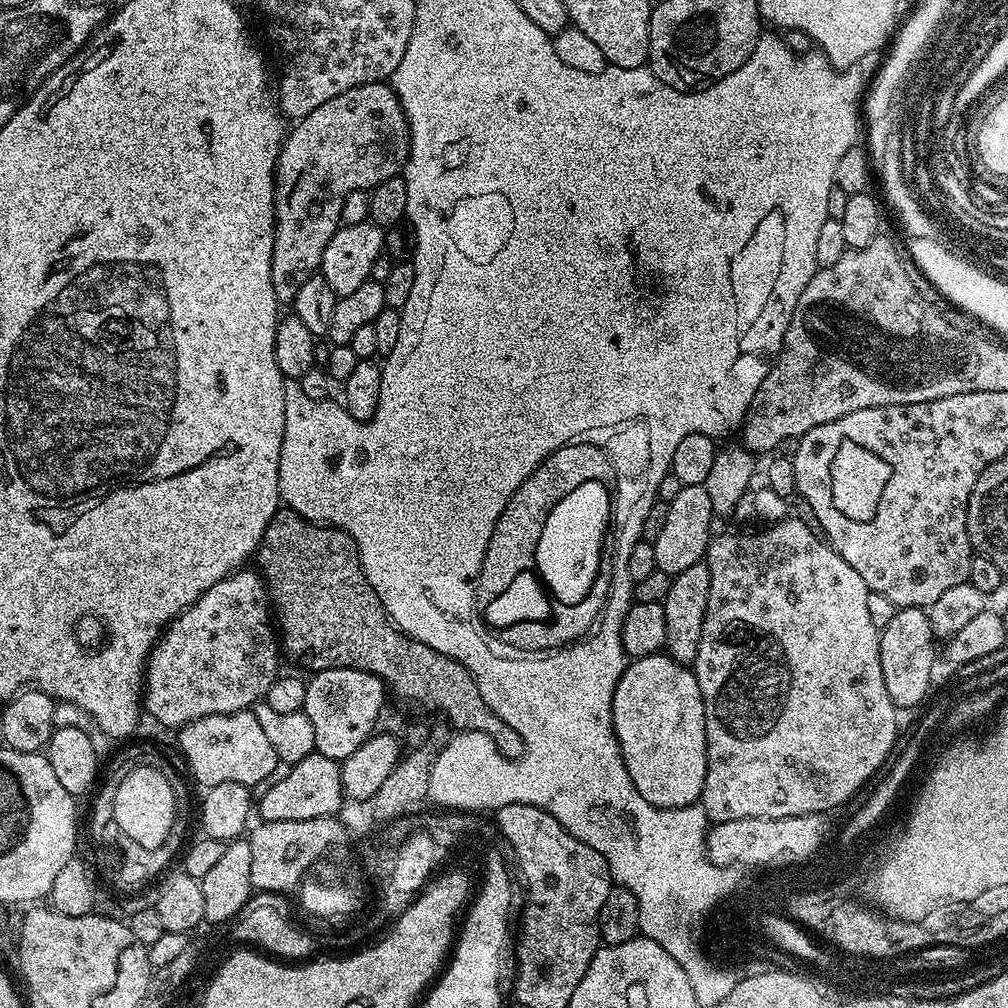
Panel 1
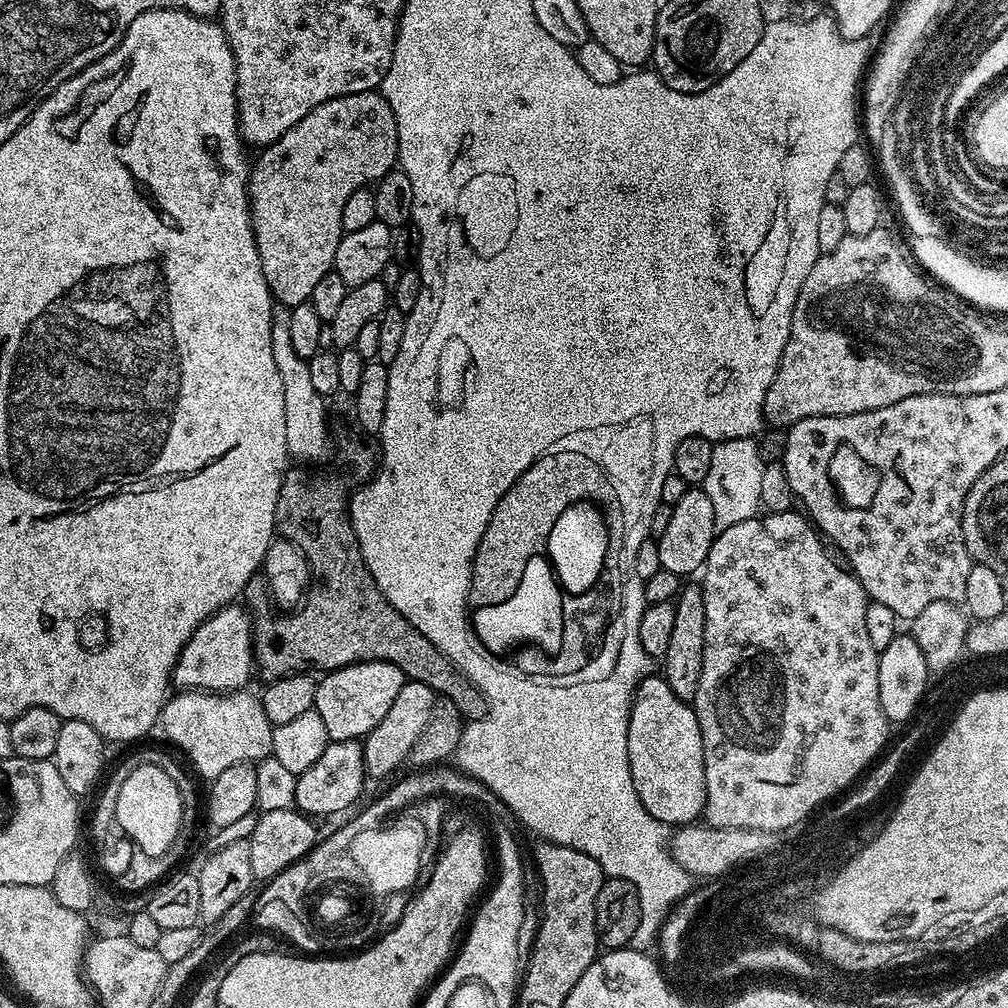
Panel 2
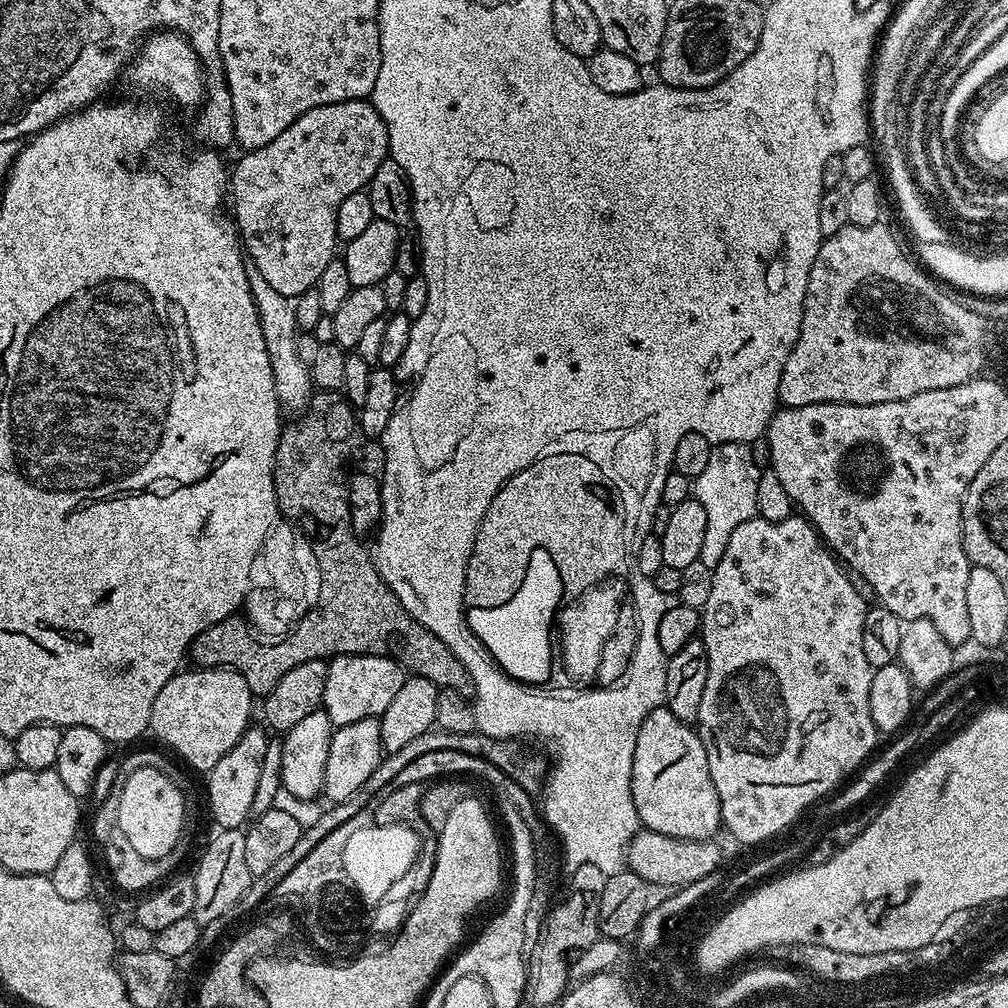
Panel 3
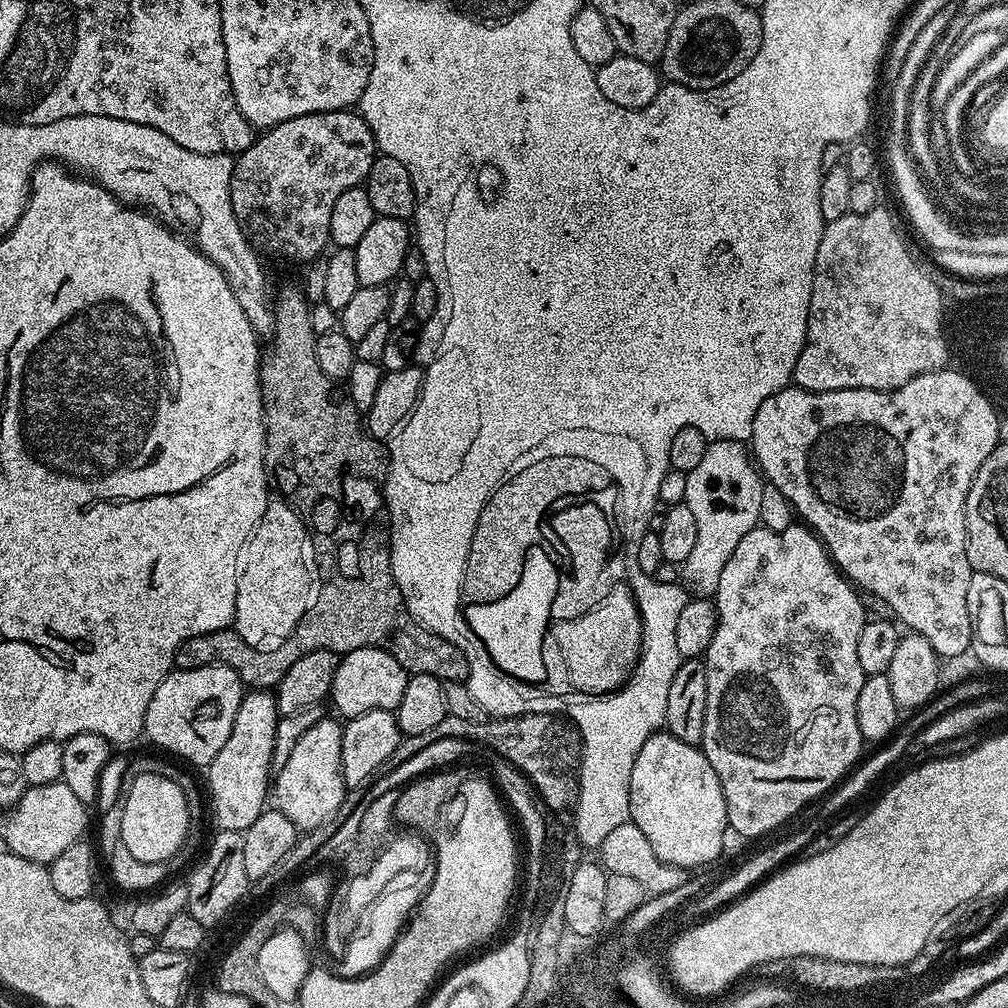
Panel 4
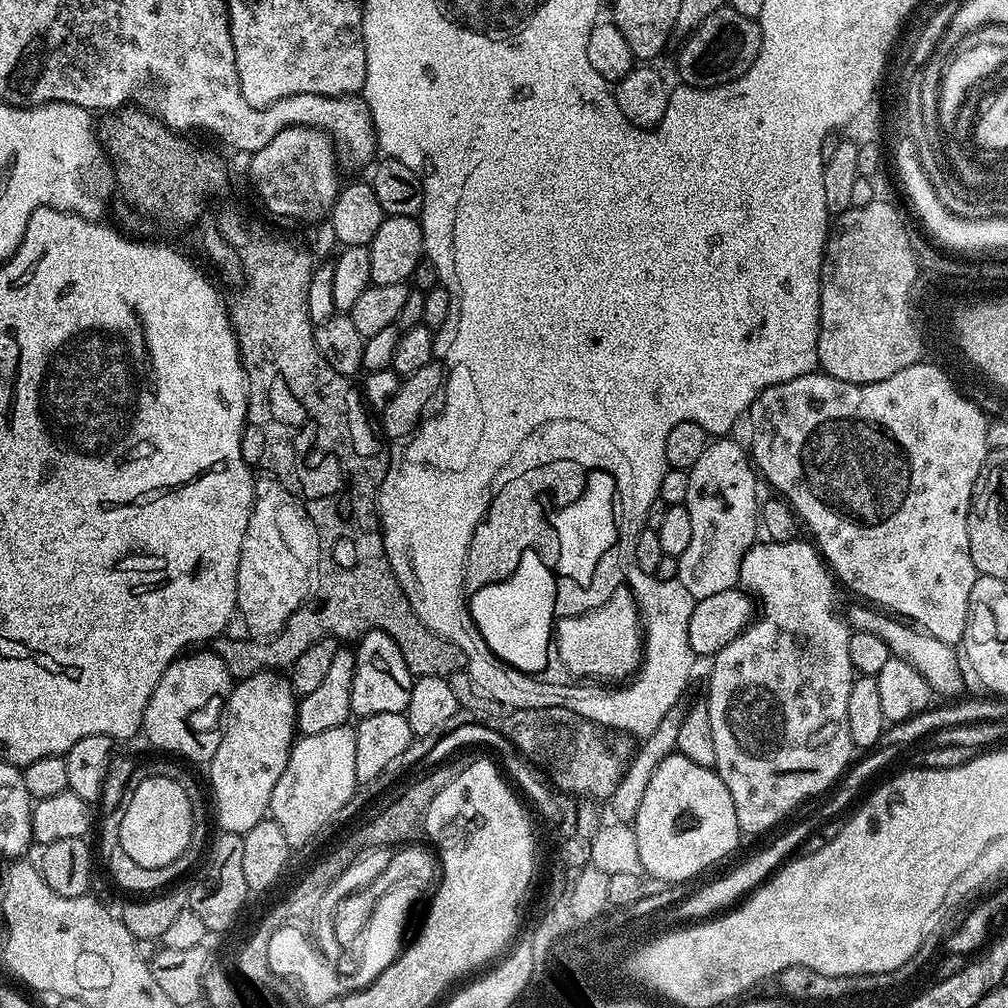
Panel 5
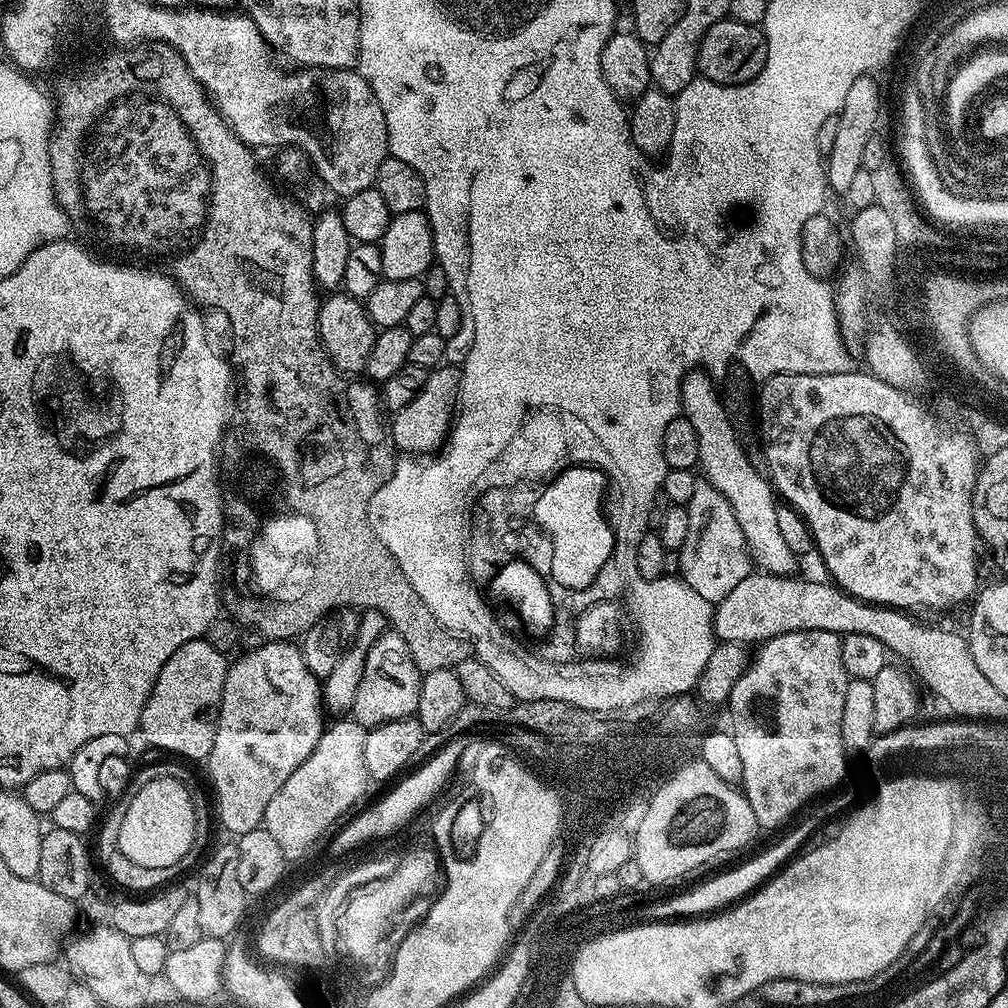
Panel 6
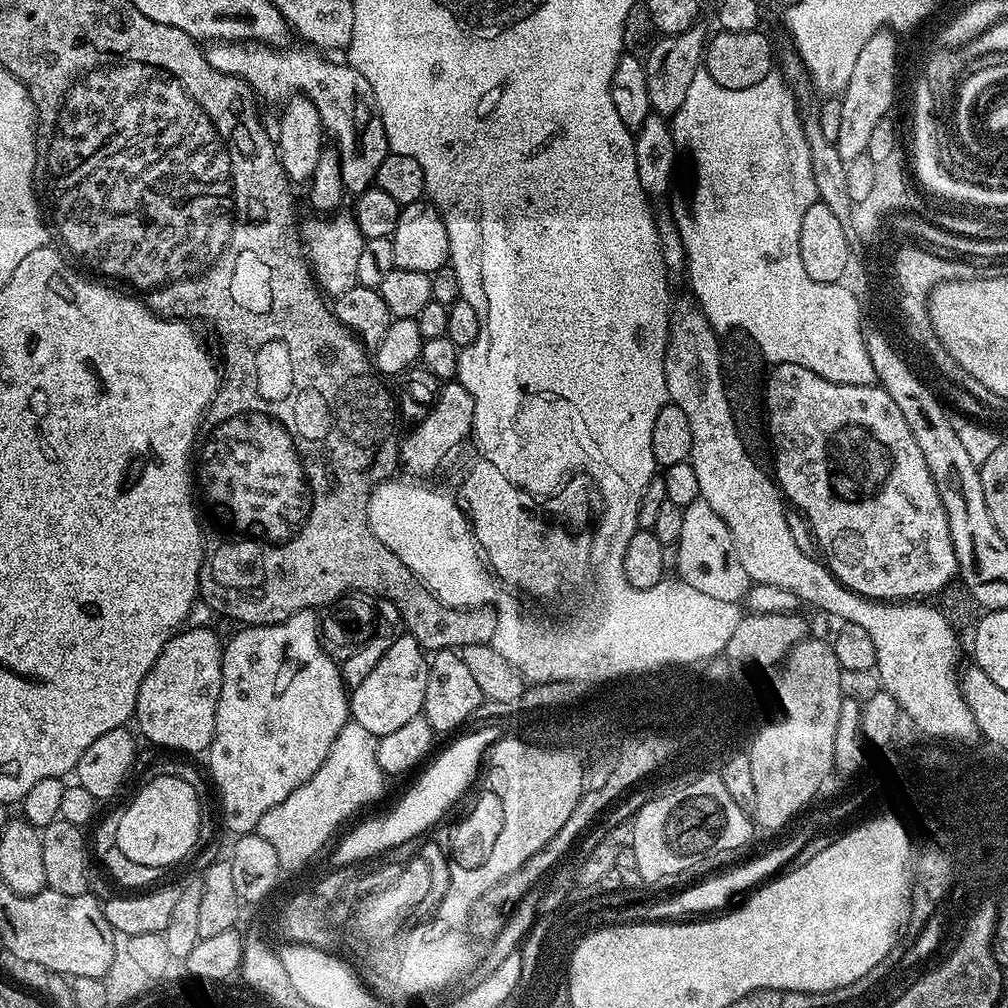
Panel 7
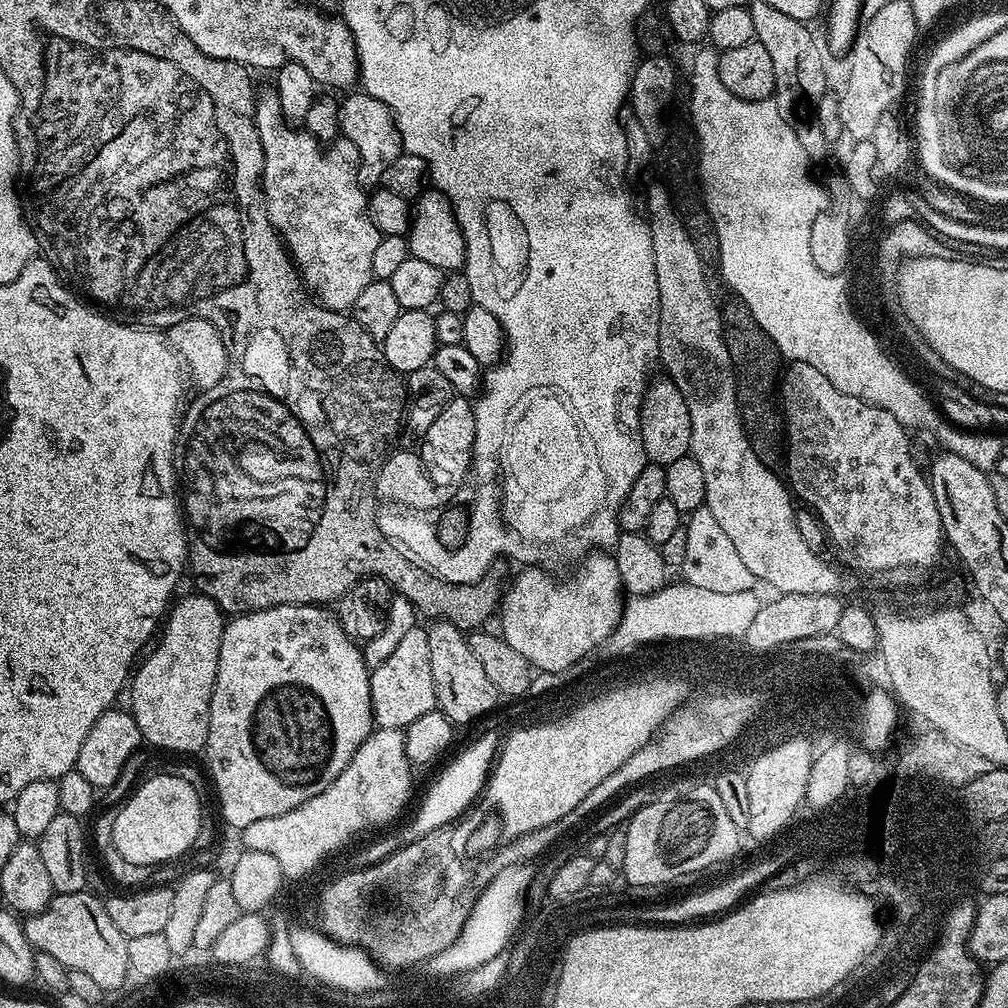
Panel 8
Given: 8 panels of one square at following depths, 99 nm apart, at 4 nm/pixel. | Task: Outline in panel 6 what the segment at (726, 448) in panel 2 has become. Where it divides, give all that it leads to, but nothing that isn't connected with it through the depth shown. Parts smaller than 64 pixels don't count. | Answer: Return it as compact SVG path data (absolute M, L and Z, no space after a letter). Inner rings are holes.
M697 483L686 507L690 514L690 530L686 534L686 542L678 549L678 576L690 590L702 594L702 598L715 606L753 571L754 561L748 554L748 543L734 518L734 510L730 510L730 504L713 484Z

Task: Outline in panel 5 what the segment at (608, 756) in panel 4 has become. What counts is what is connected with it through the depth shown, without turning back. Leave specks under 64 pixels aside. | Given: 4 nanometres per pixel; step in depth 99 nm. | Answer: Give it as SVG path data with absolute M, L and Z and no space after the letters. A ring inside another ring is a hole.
M633 564L627 566L627 577L632 578L631 585L636 584L636 596L640 596L644 616L648 616L648 672L644 672L644 680L640 680L632 692L612 696L612 700L604 700L600 708L588 708L588 700L584 700L584 696L576 696L570 710L617 733L646 738L658 726L658 722L662 722L662 718L677 707L676 703L692 676L694 657L690 650L690 614L697 599L677 579L660 580L651 572L636 572Z

